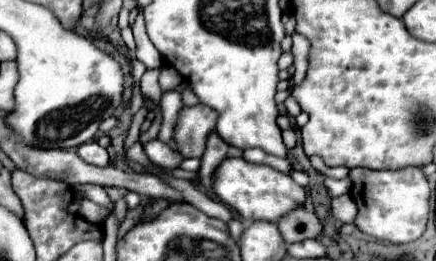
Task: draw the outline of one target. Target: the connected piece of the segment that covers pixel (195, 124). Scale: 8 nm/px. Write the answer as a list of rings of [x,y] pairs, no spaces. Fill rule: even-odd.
[[[195,105],[183,107],[179,111],[179,119],[173,131],[173,141],[183,157],[197,157],[201,159],[205,153],[205,141],[209,133],[215,131],[219,113],[209,105]]]

